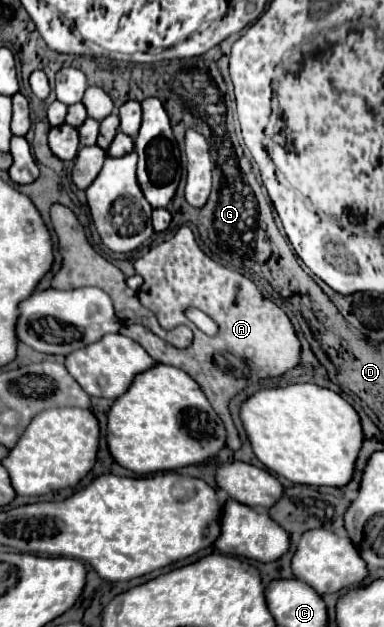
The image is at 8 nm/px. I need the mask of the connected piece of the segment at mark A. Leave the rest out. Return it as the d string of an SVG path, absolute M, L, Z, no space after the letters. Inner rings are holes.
M189 226L179 228L173 238L143 254L135 262L135 270L145 278L145 284L139 288L141 304L153 310L153 314L183 318L175 324L189 326L195 340L189 348L179 350L143 326L123 326L121 334L139 342L159 364L177 366L191 374L201 384L227 430L237 430L229 412L229 402L235 394L265 378L281 376L301 362L301 342L289 316L275 302L265 300L251 278L225 268L207 256ZM187 306L195 306L211 316L219 326L217 334L207 336L195 328L195 324L183 314Z

